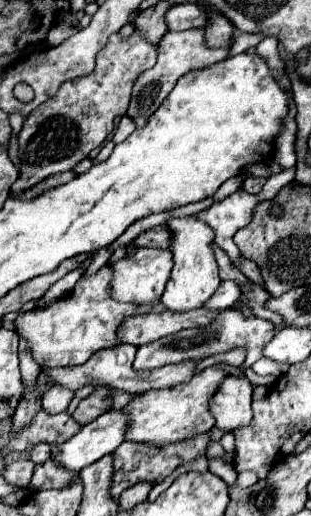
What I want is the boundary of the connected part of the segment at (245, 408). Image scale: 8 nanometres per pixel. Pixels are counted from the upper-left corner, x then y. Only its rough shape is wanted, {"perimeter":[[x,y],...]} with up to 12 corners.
{"perimeter":[[225,377],[211,399],[215,427],[251,425],[251,383]]}

